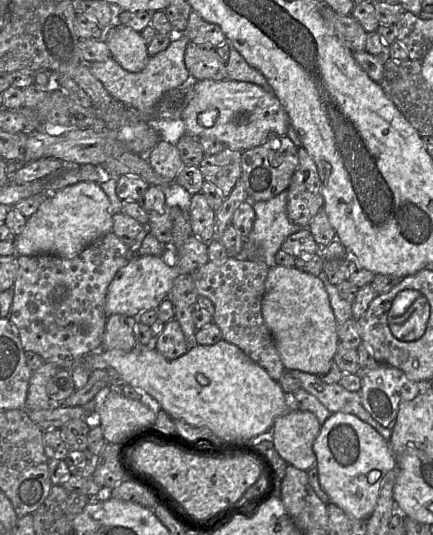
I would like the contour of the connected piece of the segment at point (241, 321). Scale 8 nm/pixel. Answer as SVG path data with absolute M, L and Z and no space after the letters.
M229 257L226 261L209 261L190 275L198 294L210 299L214 305L212 322L220 328L222 340L236 345L252 361L264 368L273 380L279 381L286 368L261 313L269 270L270 267L260 260Z

